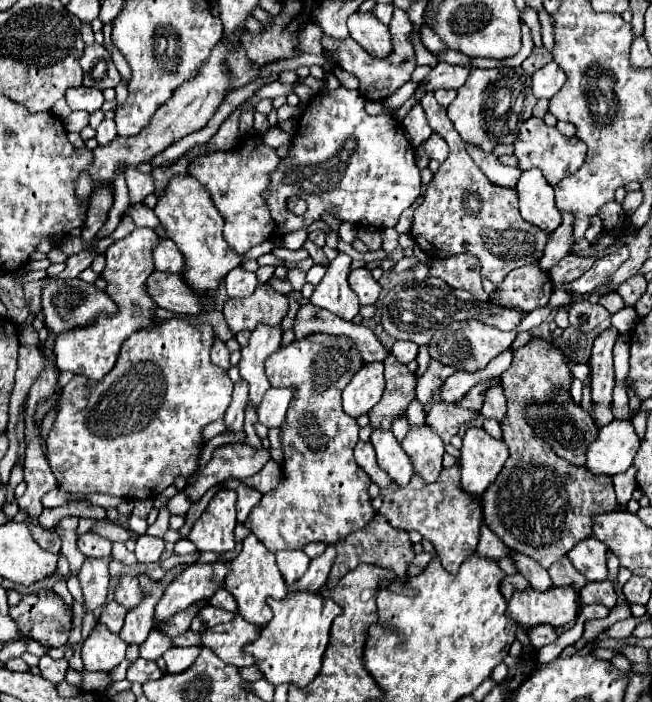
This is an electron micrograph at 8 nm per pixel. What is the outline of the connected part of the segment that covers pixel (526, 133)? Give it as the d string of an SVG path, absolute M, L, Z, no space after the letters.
M529 118L519 130L513 154L519 158L519 170L529 170L535 166L545 174L547 182L555 186L559 180L581 168L587 146L579 138L567 138L557 128L549 128L541 118Z

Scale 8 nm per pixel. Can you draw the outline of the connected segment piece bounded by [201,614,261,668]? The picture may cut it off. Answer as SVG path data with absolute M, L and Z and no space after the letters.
M235 614L235 618L227 624L217 624L203 632L201 644L211 648L217 656L221 656L223 662L229 662L233 666L251 666L253 656L247 654L243 648L257 640L259 630L255 624L247 622L241 614Z

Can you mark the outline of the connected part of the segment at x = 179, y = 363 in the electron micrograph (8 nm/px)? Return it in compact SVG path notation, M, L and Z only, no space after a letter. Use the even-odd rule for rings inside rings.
M163 320L163 322L157 322L157 326L153 326L151 330L139 330L135 334L131 334L131 338L123 342L117 364L113 366L113 370L93 390L83 390L83 376L75 376L63 388L59 412L57 412L57 418L53 422L51 432L47 436L47 458L49 458L49 464L53 466L53 474L57 474L59 488L63 492L81 494L81 496L99 492L99 494L121 496L121 498L127 498L127 500L137 500L137 498L155 498L159 492L163 492L167 486L171 486L173 480L179 474L189 478L197 468L197 456L199 456L199 450L203 446L203 440L201 440L203 426L213 422L213 420L221 420L229 402L231 402L233 382L231 382L231 378L227 376L225 370L211 364L211 360L209 360L211 346L213 346L213 328L209 324L193 326L185 320Z

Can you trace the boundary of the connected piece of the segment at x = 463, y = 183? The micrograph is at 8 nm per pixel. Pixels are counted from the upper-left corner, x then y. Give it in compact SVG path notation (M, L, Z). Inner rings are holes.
M425 92L421 106L425 108L433 132L449 144L449 156L433 174L423 204L415 210L411 236L431 258L449 258L461 252L475 254L481 260L481 278L499 286L511 270L533 264L543 256L549 234L521 218L515 188L495 186L485 178L481 168L467 154L465 142L459 138L453 122L447 118L445 108L435 100L433 92Z

